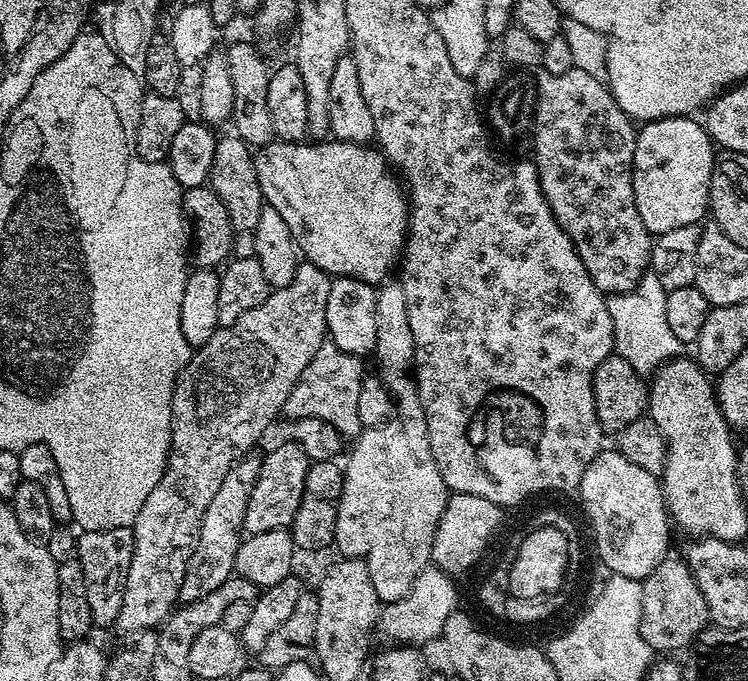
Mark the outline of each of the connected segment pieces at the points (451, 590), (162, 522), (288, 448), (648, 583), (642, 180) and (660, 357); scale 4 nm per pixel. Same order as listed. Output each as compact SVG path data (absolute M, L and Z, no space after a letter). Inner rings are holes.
M429 566L414 578L414 586L398 602L384 604L380 610L378 632L400 646L424 646L427 640L432 640L441 635L446 626L446 618L457 611L456 604L457 581L441 568Z
M307 260L299 263L290 286L273 289L262 306L247 311L242 318L231 324L232 348L228 348L228 344L224 344L224 364L228 364L228 356L232 356L232 364L244 364L244 368L232 368L232 372L228 372L228 368L224 368L224 372L220 372L220 368L216 368L216 352L212 352L212 348L207 348L204 345L193 353L188 364L183 368L182 374L176 379L176 389L172 392L172 441L168 447L168 464L164 468L164 473L158 482L158 486L154 486L150 498L146 498L146 502L142 502L142 510L138 510L138 518L131 526L132 537L134 538L134 558L130 562L130 574L126 578L126 586L124 587L125 594L122 598L122 610L118 610L118 618L114 625L115 631L139 634L141 632L159 629L164 621L168 619L173 609L177 607L178 601L180 600L182 578L189 575L190 561L194 555L196 545L200 543L200 527L202 526L202 518L206 514L206 506L210 506L210 498L214 498L214 493L217 492L218 486L222 486L222 478L226 478L226 474L230 474L230 466L232 463L240 459L241 456L248 455L256 446L256 443L259 442L260 435L271 426L272 419L280 412L280 407L286 402L289 403L297 378L301 376L302 370L309 365L311 358L314 358L314 354L316 354L326 342L328 336L328 328L326 326L326 301L329 298L331 289L332 278L328 273ZM212 372L216 372L216 380L220 380L220 384L212 384ZM188 416L208 416L208 420L188 420Z
M293 442L280 444L272 448L261 459L258 482L254 482L254 490L250 494L250 502L246 502L246 518L244 532L248 536L266 534L270 530L291 529L299 502L302 501L303 486L310 461L299 445Z
M669 558L655 568L642 581L642 618L640 619L640 633L642 638L651 646L656 654L676 654L679 648L687 649L701 632L709 627L710 617L706 598L702 598L702 590L694 578L691 568L683 559Z
M667 116L661 120L650 120L637 131L632 167L634 202L638 206L638 218L642 218L648 232L659 234L666 230L678 230L678 226L701 223L700 219L709 211L712 166L717 157L712 148L714 149L714 141L709 136L707 127L701 121L699 124L696 118L688 116Z
M651 270L645 272L638 286L629 292L617 292L607 297L610 322L614 326L615 355L626 358L630 366L645 378L661 371L669 362L681 355L682 345L666 323L668 291L658 282Z

